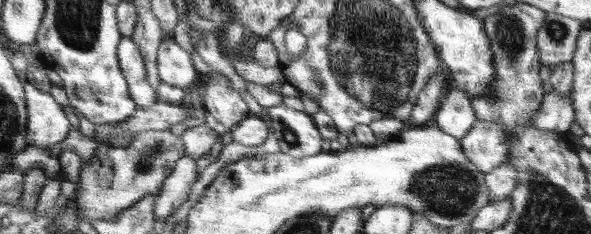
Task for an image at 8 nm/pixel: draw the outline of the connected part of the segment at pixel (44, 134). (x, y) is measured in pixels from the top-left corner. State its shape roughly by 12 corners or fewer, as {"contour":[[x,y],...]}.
{"contour":[[24,84],[28,146],[58,146],[72,126],[63,106]]}

